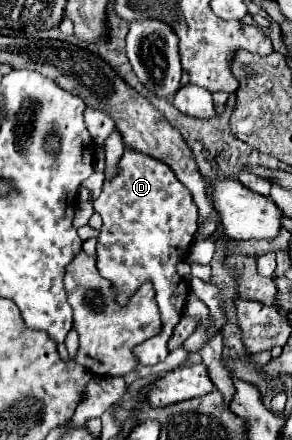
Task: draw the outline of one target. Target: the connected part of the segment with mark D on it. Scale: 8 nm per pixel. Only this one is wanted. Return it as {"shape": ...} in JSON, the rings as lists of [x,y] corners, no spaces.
{"shape":[[[127,146],[117,162],[117,174],[103,184],[103,192],[93,206],[103,218],[103,228],[97,236],[97,268],[111,282],[115,300],[125,306],[145,280],[155,284],[163,330],[133,348],[139,364],[153,366],[167,356],[167,340],[181,320],[189,296],[189,284],[177,274],[175,266],[189,256],[195,240],[197,206],[165,162]]]}

